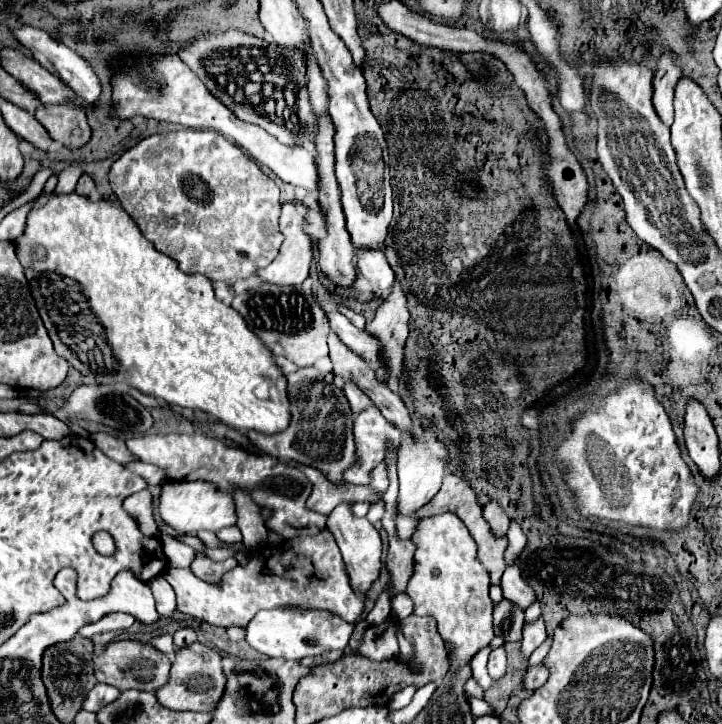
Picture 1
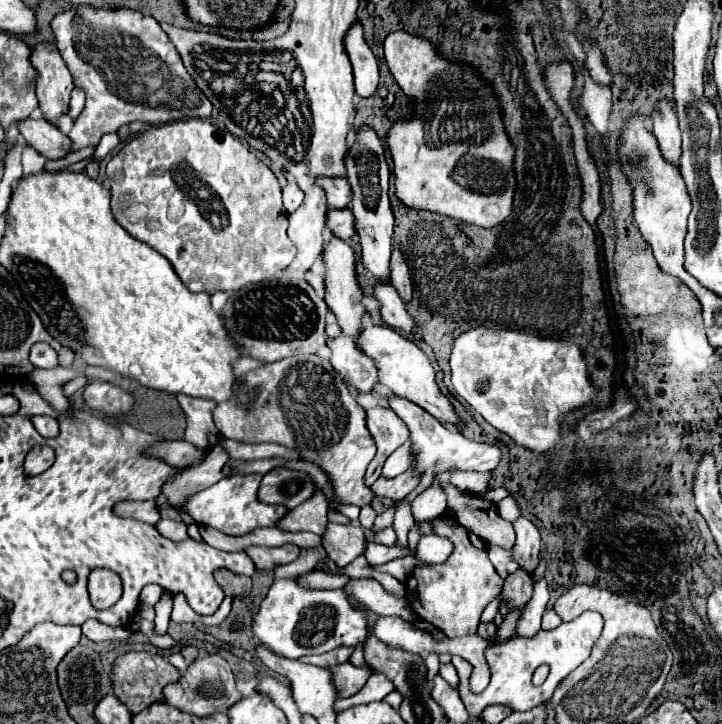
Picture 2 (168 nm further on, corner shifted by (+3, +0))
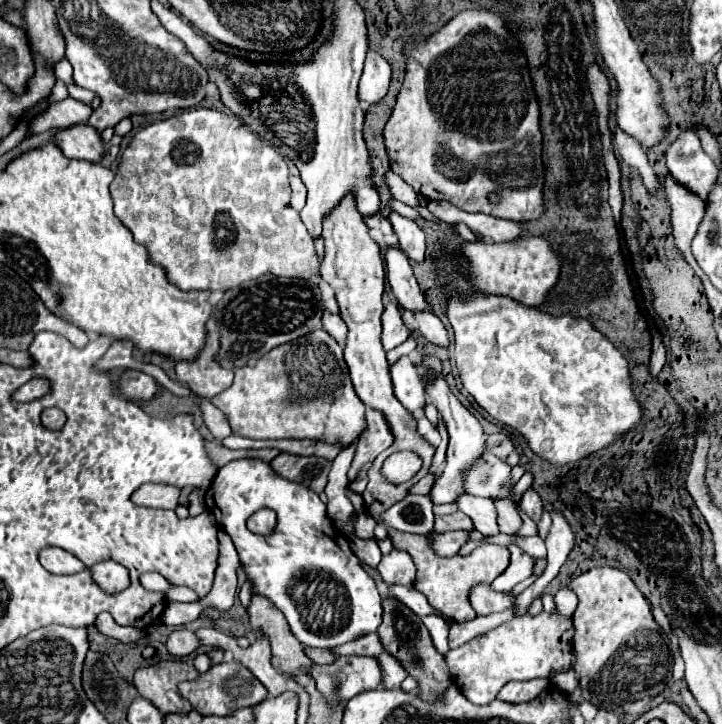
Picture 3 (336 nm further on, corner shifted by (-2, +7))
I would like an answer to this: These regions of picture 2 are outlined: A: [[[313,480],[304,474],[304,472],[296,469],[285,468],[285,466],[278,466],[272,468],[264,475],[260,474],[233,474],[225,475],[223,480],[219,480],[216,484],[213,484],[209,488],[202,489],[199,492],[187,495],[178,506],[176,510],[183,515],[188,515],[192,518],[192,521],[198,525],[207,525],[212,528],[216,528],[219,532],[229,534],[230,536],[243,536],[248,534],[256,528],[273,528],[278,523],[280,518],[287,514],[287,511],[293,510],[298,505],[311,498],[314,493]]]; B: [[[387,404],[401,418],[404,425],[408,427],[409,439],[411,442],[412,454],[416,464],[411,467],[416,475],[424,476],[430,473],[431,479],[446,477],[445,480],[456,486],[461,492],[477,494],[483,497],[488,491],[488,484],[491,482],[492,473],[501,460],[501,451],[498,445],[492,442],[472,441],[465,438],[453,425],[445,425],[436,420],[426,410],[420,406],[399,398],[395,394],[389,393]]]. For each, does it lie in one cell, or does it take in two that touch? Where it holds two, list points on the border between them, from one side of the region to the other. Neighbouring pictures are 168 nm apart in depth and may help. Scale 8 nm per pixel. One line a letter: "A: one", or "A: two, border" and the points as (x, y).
A: two, border (262, 475), (256, 493), (257, 497), (264, 503), (281, 504), (287, 510)
B: two, border (490, 472), (452, 470), (445, 476)

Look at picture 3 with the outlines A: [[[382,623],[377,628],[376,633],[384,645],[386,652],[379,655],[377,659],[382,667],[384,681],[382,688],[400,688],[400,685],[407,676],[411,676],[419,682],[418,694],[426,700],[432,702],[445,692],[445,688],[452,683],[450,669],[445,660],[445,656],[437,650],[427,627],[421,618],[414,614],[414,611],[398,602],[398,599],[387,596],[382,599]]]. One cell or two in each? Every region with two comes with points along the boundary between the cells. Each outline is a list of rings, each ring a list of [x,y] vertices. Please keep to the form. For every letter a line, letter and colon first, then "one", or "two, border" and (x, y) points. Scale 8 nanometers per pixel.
A: two, border (385, 652), (391, 654), (402, 665), (408, 675)

